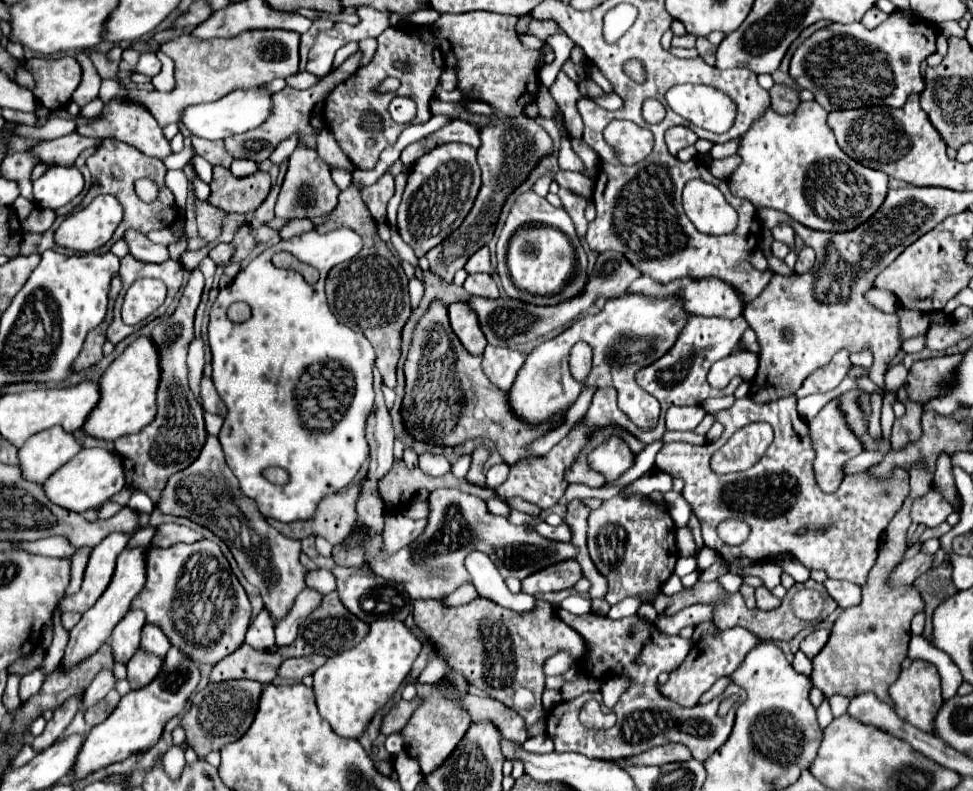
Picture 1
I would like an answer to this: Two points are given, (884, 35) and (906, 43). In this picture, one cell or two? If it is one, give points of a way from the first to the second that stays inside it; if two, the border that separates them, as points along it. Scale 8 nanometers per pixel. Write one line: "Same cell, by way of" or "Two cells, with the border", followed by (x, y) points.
Same cell, by way of (895, 41)

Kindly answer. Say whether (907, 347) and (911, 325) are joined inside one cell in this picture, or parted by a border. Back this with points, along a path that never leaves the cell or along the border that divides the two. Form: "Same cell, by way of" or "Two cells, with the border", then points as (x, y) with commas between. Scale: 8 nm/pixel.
Two cells, with the border (904, 340), (908, 340), (910, 338), (920, 336), (922, 334), (926, 334)

